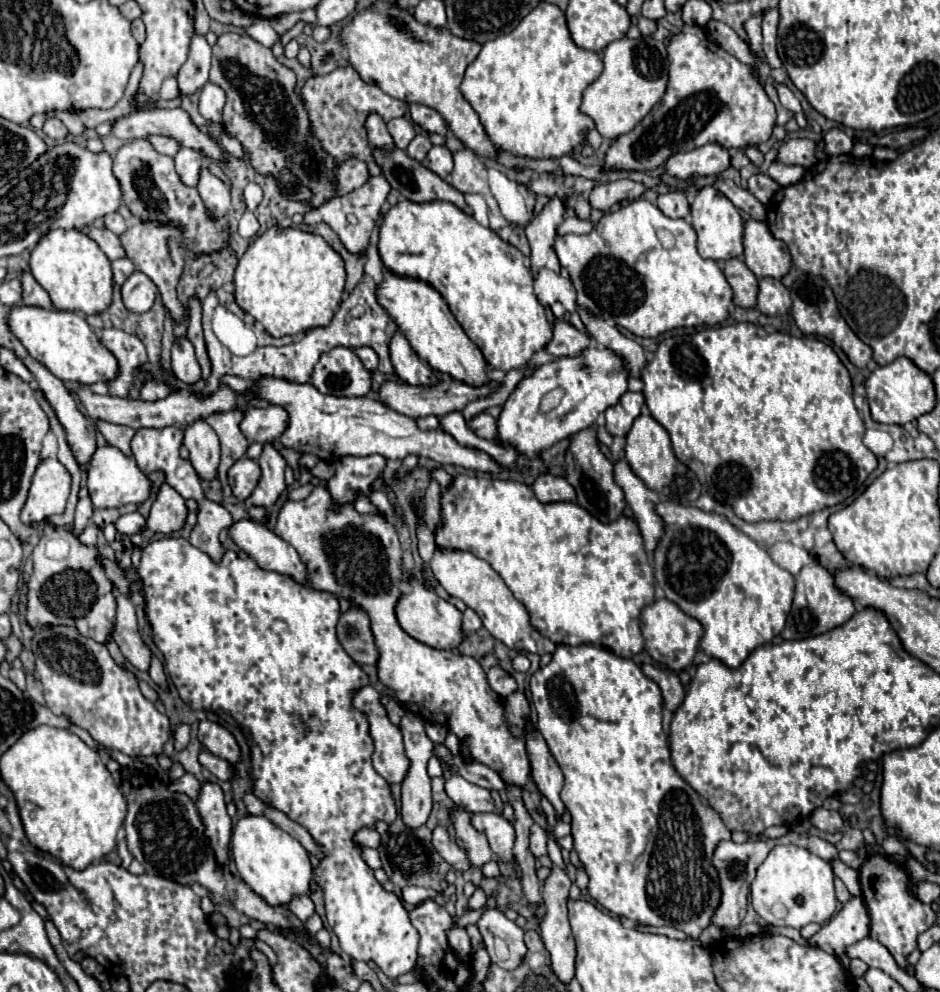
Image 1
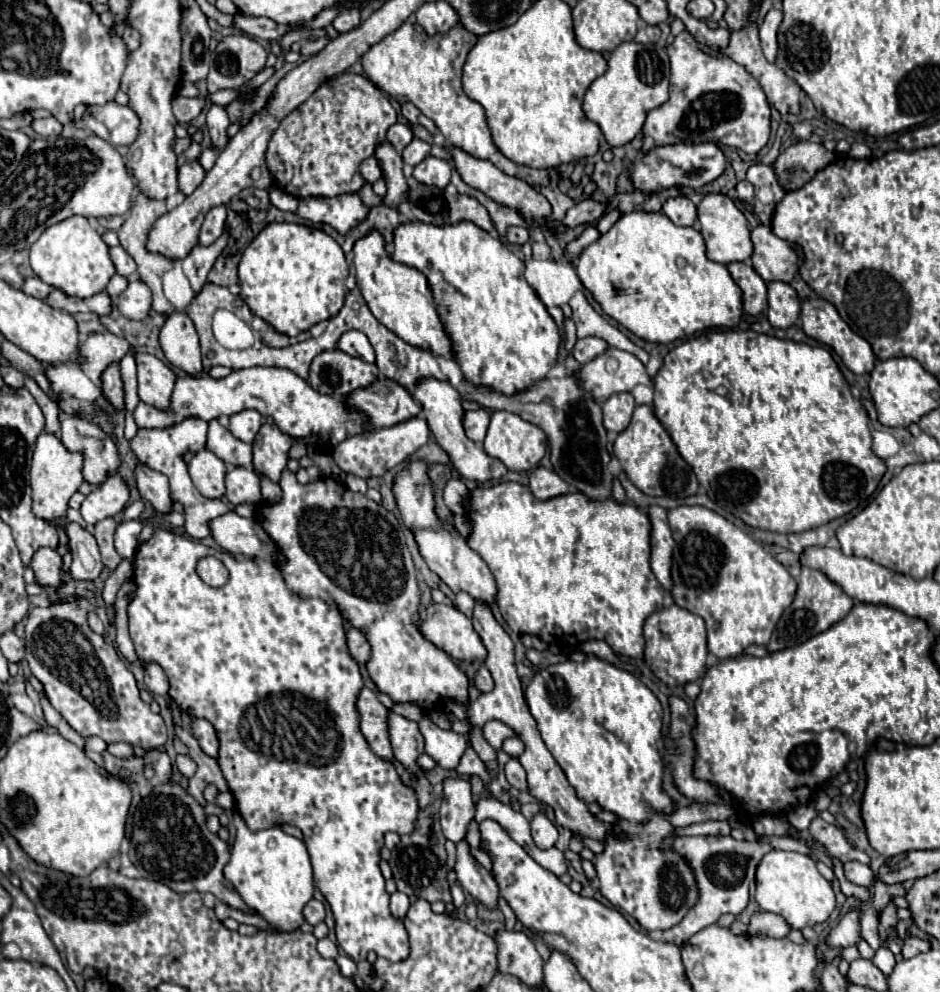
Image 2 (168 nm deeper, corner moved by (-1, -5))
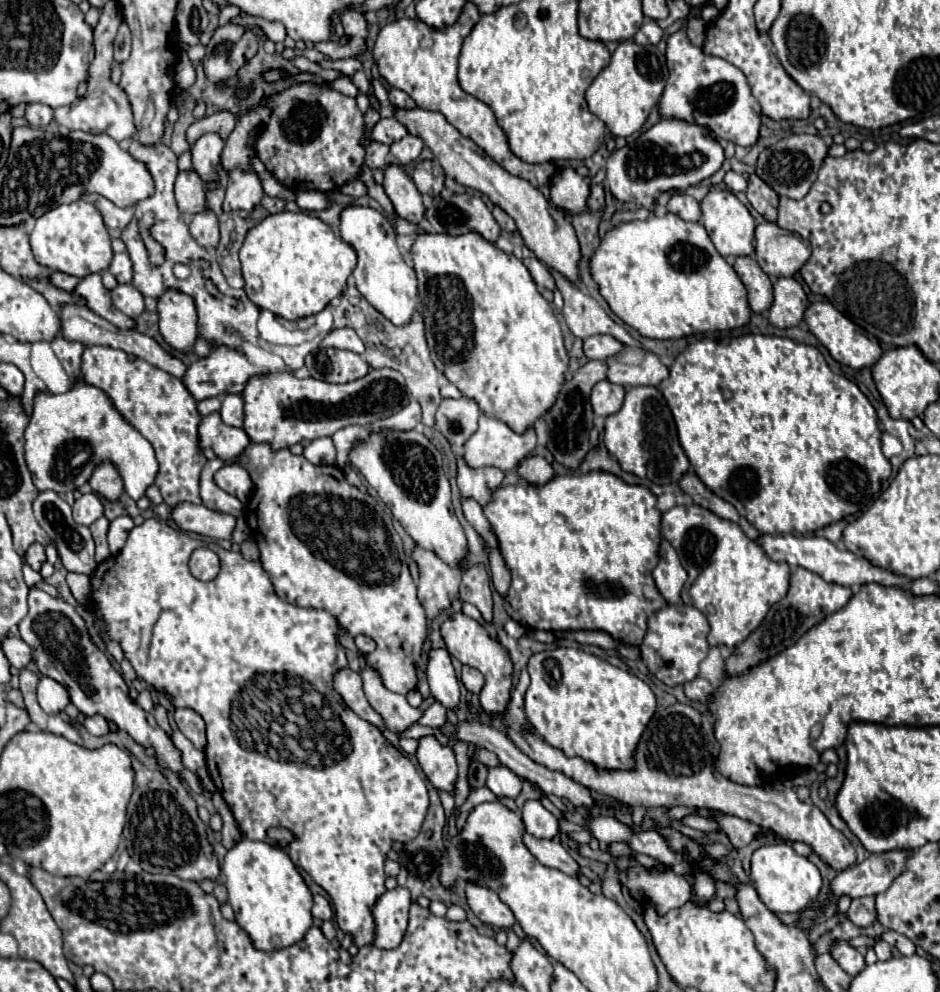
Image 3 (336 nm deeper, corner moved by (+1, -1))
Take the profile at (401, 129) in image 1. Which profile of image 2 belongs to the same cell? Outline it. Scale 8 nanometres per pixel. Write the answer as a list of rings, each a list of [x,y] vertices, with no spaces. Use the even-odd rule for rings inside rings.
[[[395,123],[389,127],[387,131],[387,141],[393,145],[393,149],[397,153],[401,153],[413,139],[413,133],[411,133],[411,127],[405,125],[405,123]]]

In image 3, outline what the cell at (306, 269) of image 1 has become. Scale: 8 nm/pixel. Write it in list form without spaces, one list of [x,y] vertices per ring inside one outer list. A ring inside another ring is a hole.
[[[283,211],[255,225],[239,251],[245,293],[259,307],[295,321],[323,311],[343,293],[347,277],[355,269],[355,251],[335,231],[309,213]]]

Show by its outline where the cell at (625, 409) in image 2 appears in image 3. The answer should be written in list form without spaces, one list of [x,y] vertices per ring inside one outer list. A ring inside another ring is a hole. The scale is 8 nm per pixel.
[[[607,381],[597,383],[591,393],[593,411],[599,417],[615,415],[623,407],[623,401],[625,401],[625,389],[619,385],[611,385]]]

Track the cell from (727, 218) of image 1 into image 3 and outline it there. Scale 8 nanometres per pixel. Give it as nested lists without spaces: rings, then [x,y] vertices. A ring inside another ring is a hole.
[[[715,189],[715,191],[709,191],[705,195],[705,199],[701,201],[701,221],[703,221],[703,227],[707,229],[715,249],[723,255],[723,257],[739,257],[739,255],[753,255],[755,253],[755,221],[751,217],[751,213],[747,211],[747,207],[735,197],[735,193],[731,191],[721,191],[721,189]]]

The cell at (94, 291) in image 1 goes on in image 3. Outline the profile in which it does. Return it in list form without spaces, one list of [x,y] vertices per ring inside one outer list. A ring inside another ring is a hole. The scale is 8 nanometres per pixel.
[[[87,201],[61,205],[61,207],[47,211],[43,217],[37,219],[37,223],[29,235],[29,241],[31,241],[35,261],[39,265],[43,265],[51,271],[75,275],[79,279],[109,269],[111,259],[113,259],[107,227],[105,227],[99,211]]]

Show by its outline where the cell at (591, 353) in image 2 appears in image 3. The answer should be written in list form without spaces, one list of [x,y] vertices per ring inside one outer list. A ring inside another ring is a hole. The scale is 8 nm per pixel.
[[[591,335],[583,341],[583,353],[587,359],[605,361],[607,357],[613,357],[615,353],[619,353],[619,349],[623,349],[623,345],[615,341],[611,335]]]

